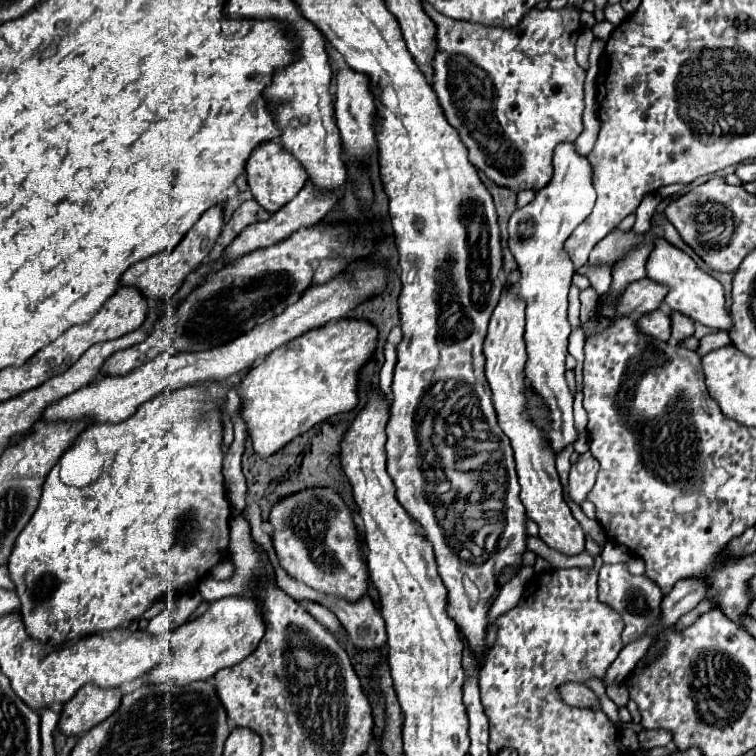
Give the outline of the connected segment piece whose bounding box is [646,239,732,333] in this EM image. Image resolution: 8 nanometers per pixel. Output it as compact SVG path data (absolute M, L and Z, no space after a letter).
M658 239L654 251L648 257L646 273L652 281L658 281L662 285L670 287L670 293L666 295L664 303L672 307L672 311L678 311L682 315L688 315L692 321L698 321L710 329L716 331L732 331L732 317L724 307L724 289L722 285L708 273L700 271L692 257L682 253L680 249L672 247L668 241Z

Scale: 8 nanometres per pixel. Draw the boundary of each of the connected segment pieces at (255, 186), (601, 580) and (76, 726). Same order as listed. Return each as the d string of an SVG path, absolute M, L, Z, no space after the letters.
M268 141L262 143L258 147L258 151L252 153L248 167L246 167L246 175L248 175L248 187L254 195L254 199L268 211L268 213L276 213L280 207L284 207L292 197L296 197L296 193L304 187L308 173L304 171L304 167L294 159L294 155L290 155L288 151L284 151L278 143Z
M604 563L600 567L600 577L598 577L598 599L602 599L602 603L610 605L614 611L618 611L624 619L624 633L622 633L622 641L632 643L636 641L646 627L650 625L658 625L660 619L660 601L662 601L662 593L660 587L656 583L652 583L646 575L636 577L632 575L626 565L608 565Z
M82 687L70 703L62 707L58 729L66 735L82 735L110 717L122 701L122 691L118 687Z

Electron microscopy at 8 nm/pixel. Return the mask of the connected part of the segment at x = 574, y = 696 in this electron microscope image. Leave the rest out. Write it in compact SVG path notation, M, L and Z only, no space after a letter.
M566 683L562 689L562 699L572 707L586 707L586 709L600 709L600 701L596 693L584 683Z

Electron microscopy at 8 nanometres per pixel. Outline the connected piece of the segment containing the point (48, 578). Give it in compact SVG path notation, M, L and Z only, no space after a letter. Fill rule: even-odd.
M202 381L198 385L190 385L178 391L164 391L160 395L156 395L154 399L142 403L138 407L138 411L122 421L122 423L94 423L88 429L85 429L77 439L94 439L100 451L116 451L114 461L110 465L110 469L106 469L100 479L84 489L78 487L70 487L64 485L60 481L60 459L50 469L46 481L44 481L44 493L40 499L40 505L36 509L36 513L32 515L30 523L24 527L24 531L18 535L14 551L10 555L8 561L8 569L10 569L10 577L16 583L16 593L22 601L20 613L22 613L22 621L26 625L26 631L52 647L59 647L63 644L75 643L78 639L90 635L90 633L102 633L102 631L110 631L116 629L122 623L130 623L134 617L142 615L156 599L160 599L164 593L168 593L168 589L174 587L174 583L184 583L184 587L192 581L196 581L198 571L204 577L206 571L210 571L216 563L220 563L226 557L226 549L228 549L228 517L230 517L230 505L226 499L226 487L224 487L224 475L222 475L222 405L226 403L226 393L230 391L230 387L218 385L218 381Z

